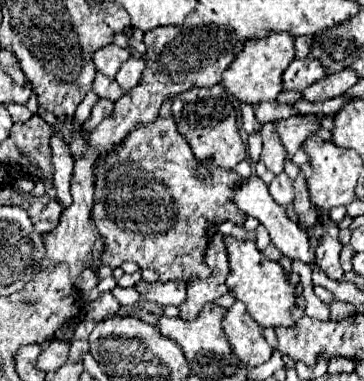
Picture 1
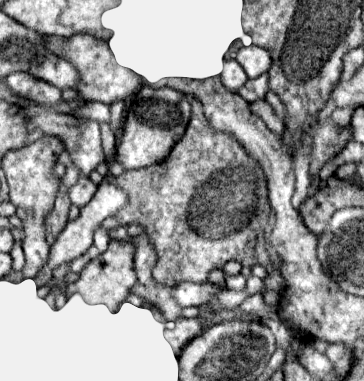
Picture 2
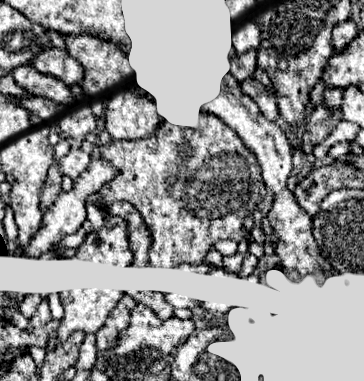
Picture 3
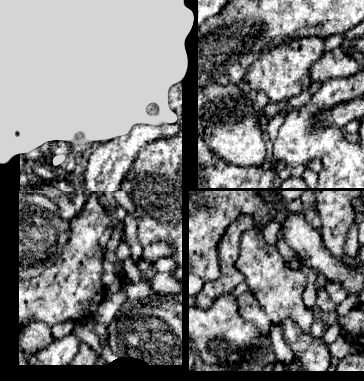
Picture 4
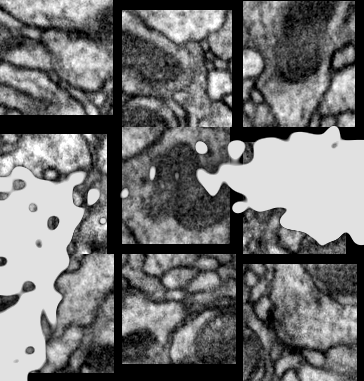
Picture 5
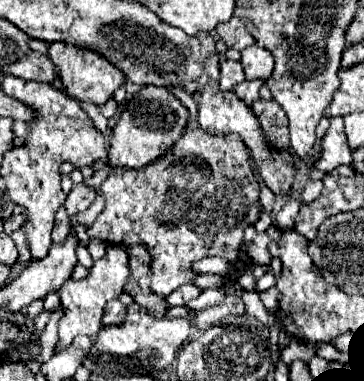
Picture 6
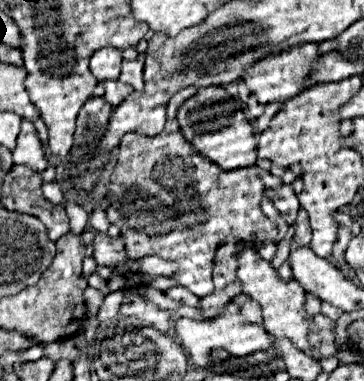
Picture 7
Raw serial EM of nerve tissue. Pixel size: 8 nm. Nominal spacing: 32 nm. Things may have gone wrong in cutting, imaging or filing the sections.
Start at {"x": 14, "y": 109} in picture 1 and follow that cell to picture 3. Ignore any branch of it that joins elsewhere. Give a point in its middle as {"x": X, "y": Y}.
{"x": 333, "y": 98}

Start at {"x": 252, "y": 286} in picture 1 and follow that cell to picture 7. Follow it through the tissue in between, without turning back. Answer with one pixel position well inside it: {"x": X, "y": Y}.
{"x": 283, "y": 303}

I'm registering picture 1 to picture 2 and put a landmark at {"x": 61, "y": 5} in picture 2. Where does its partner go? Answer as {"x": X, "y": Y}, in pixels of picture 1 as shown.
{"x": 302, "y": 5}

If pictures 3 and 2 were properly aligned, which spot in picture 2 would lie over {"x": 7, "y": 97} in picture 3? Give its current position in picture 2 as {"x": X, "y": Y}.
{"x": 0, "y": 105}

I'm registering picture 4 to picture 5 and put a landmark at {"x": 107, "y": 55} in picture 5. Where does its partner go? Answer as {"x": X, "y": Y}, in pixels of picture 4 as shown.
{"x": 262, "y": 65}

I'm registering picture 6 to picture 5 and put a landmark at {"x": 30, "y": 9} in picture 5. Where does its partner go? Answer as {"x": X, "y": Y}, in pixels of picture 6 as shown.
{"x": 39, "y": 22}

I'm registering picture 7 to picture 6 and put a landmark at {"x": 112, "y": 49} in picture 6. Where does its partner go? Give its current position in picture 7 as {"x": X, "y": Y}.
{"x": 251, "y": 49}

